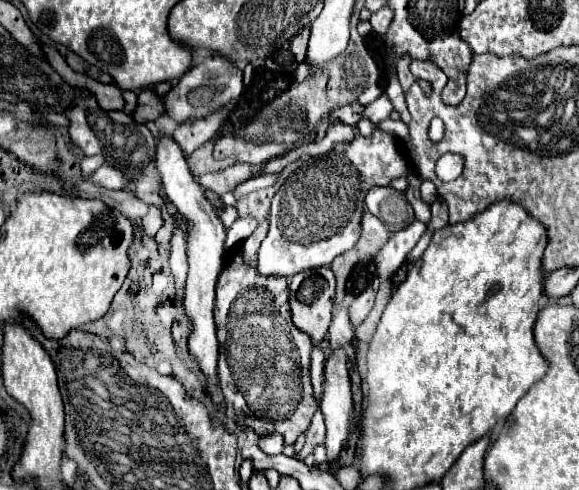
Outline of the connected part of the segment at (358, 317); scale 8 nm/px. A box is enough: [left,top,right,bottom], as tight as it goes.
[350,287,376,325]

